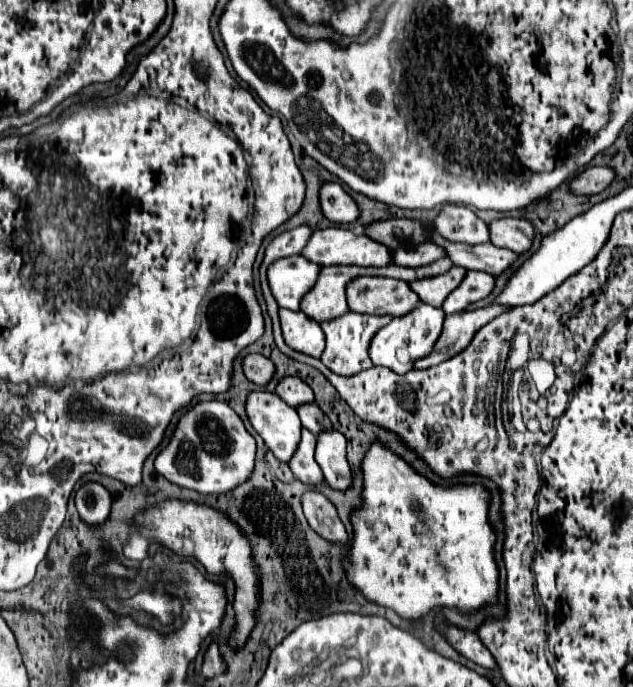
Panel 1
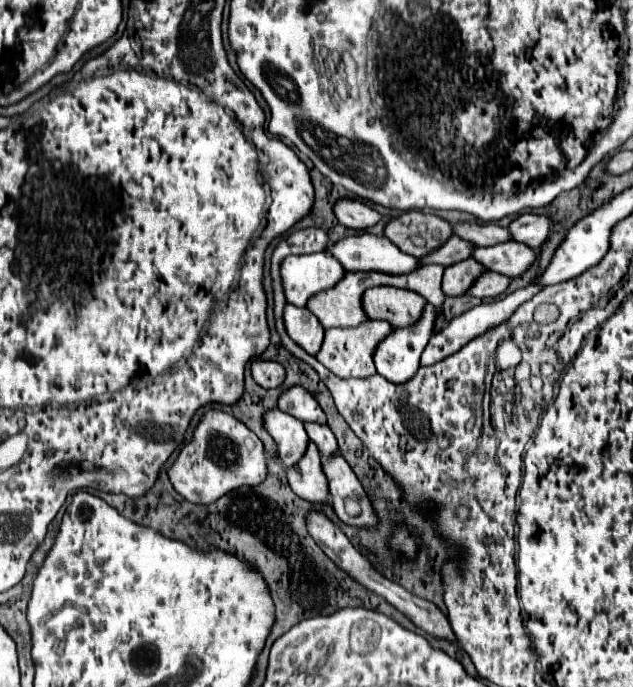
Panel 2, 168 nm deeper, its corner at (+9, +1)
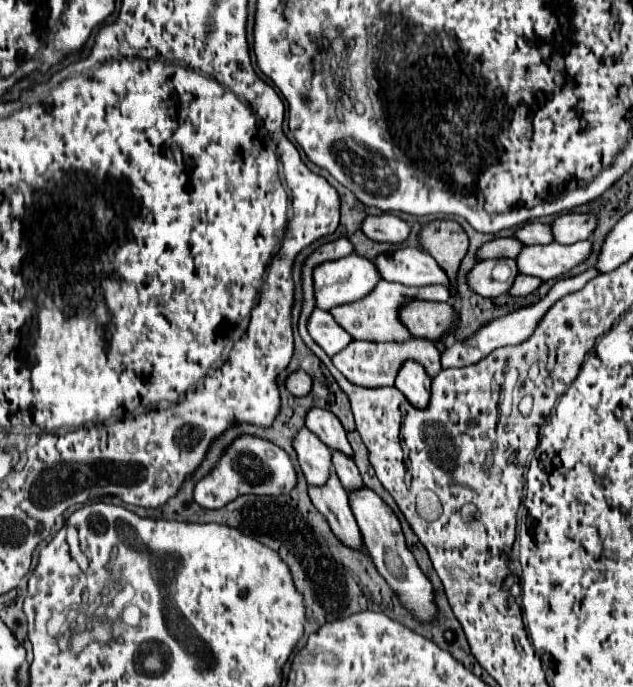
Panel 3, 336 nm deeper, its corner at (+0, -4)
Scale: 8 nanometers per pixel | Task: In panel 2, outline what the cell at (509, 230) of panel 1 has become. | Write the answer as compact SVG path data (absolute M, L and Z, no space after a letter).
M520 215L516 221L510 223L510 233L514 241L526 243L530 247L540 247L550 235L552 219L546 215Z

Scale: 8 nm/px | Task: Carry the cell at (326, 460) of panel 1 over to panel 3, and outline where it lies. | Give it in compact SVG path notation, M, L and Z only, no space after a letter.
M367 486L357 488L357 490L349 490L349 506L351 506L353 516L357 520L357 526L361 530L363 544L369 550L379 574L389 582L389 586L401 598L403 606L409 612L413 612L415 618L429 622L437 614L437 608L435 608L435 602L433 602L433 586L427 580L427 576L419 570L413 554L405 546L401 524L399 524L397 516L393 514L393 510Z

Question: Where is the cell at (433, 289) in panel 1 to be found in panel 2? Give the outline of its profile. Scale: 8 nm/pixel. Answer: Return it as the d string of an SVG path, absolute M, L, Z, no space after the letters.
M466 259L460 263L454 263L450 267L444 269L444 281L442 281L442 291L446 295L464 295L472 283L480 277L480 273L484 273L486 269L480 265L480 261L476 259Z

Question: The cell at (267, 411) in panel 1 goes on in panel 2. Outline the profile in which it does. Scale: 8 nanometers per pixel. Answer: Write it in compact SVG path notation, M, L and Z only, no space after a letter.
M272 409L264 415L264 427L274 437L282 463L288 469L296 465L300 457L306 453L310 443L304 423L296 421L296 417L288 413L282 413L280 409Z

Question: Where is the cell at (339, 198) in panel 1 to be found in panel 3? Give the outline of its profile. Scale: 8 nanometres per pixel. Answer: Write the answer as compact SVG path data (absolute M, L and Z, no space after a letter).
M379 214L379 216L367 216L361 224L361 230L367 238L375 242L403 242L409 236L409 226L401 218L393 214Z

